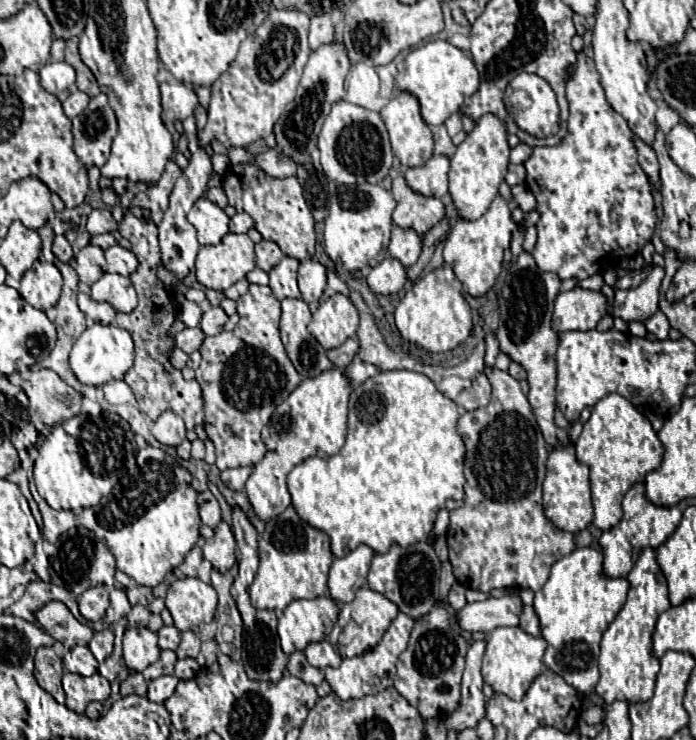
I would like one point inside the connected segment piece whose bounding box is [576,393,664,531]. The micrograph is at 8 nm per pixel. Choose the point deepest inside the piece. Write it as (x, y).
(618, 443)

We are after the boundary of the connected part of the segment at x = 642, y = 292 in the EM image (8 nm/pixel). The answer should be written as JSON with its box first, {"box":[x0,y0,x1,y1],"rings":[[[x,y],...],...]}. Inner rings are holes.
{"box":[603,267,664,323],"rings":[[[654,267],[648,279],[636,289],[616,289],[617,273],[608,270],[603,273],[605,284],[612,286],[615,295],[613,300],[614,317],[628,321],[644,323],[658,311],[658,289],[664,277],[664,267]]]}

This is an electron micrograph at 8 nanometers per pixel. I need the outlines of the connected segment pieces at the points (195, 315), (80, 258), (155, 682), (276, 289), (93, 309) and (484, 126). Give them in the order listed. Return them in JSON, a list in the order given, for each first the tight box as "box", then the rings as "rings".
[{"box":[178,301,202,327],"rings":[[[184,301],[180,305],[180,313],[178,313],[180,321],[186,325],[186,327],[198,327],[200,319],[202,319],[202,309],[198,303],[194,301]]]},{"box":[76,245,106,285],"rings":[[[86,245],[76,257],[76,273],[78,279],[86,285],[92,285],[94,281],[98,281],[98,277],[102,277],[102,273],[106,271],[106,259],[104,259],[104,251],[96,245]]]},{"box":[147,675,178,703],"rings":[[[162,675],[158,679],[152,679],[148,683],[147,697],[150,701],[156,701],[156,703],[164,703],[176,689],[178,685],[178,677],[174,675]]]},{"box":[268,257,300,299],"rings":[[[284,257],[268,275],[270,275],[270,289],[276,299],[286,299],[286,297],[300,297],[296,275],[298,275],[300,261],[296,257]]]},{"box":[78,291,116,325],"rings":[[[78,291],[78,305],[80,309],[92,317],[94,321],[100,321],[104,325],[110,325],[114,323],[116,319],[116,309],[110,305],[110,303],[98,303],[90,297],[90,293],[84,293],[84,291]]]},{"box":[450,113,510,219],"rings":[[[486,113],[476,121],[472,133],[458,145],[456,153],[450,159],[450,195],[458,207],[458,215],[466,219],[482,217],[494,197],[498,195],[498,185],[504,181],[506,169],[510,163],[510,145],[506,123],[494,115]]]}]

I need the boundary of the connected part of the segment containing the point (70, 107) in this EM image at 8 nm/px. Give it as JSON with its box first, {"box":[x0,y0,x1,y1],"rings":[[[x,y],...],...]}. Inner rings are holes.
{"box":[62,85,90,117],"rings":[[[72,85],[68,99],[62,103],[64,113],[66,113],[68,117],[76,117],[78,113],[82,113],[82,109],[86,109],[88,101],[90,101],[90,97],[88,97],[86,93],[82,93],[76,85]]]}

